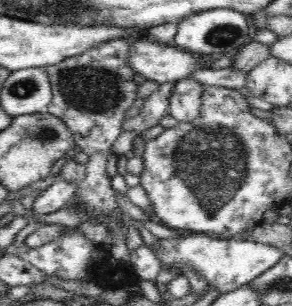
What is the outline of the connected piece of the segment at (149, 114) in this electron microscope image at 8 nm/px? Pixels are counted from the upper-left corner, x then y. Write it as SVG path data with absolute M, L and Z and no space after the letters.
M161 83L160 88L145 99L141 112L130 120L123 120L122 131L134 130L134 134L139 134L157 125L160 119L169 114L171 92L174 83Z

